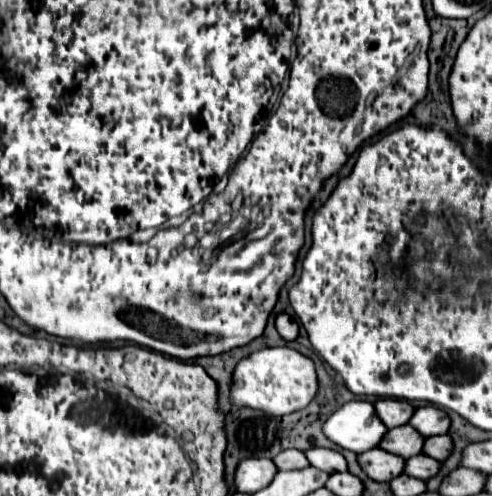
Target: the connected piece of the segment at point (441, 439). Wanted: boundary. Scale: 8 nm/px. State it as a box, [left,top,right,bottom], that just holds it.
[423,435,451,461]

